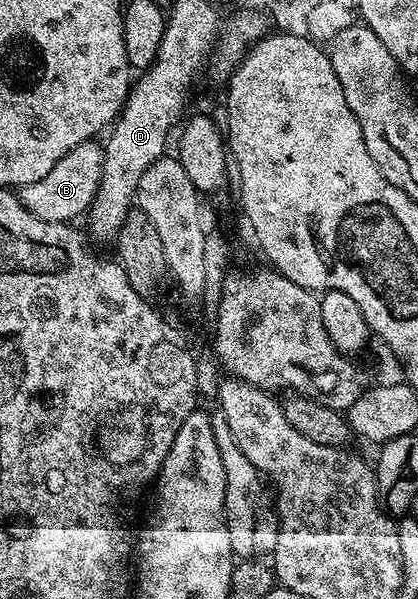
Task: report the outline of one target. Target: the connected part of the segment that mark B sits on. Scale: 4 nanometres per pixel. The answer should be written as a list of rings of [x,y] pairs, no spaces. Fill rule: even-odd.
[[[90,140],[71,148],[71,152],[67,152],[67,156],[63,156],[63,160],[59,160],[59,164],[55,164],[55,168],[43,176],[43,180],[35,180],[35,184],[20,187],[21,203],[44,222],[72,223],[77,220],[73,218],[80,214],[82,217],[93,202],[101,183],[104,159],[105,152],[100,141]]]

